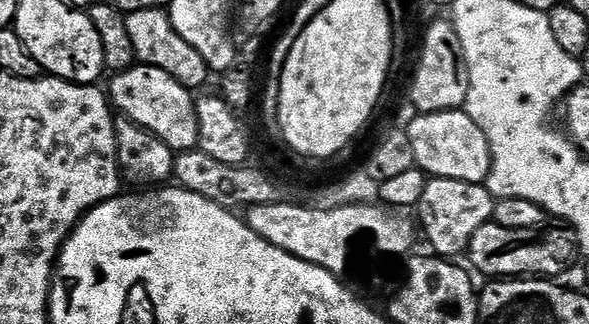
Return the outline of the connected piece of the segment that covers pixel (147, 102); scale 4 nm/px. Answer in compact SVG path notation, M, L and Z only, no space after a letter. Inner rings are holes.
M136 64L128 70L120 70L114 75L109 89L109 101L122 117L133 120L141 128L157 136L170 150L182 152L194 150L199 145L199 118L196 116L192 91L173 80L169 72Z

